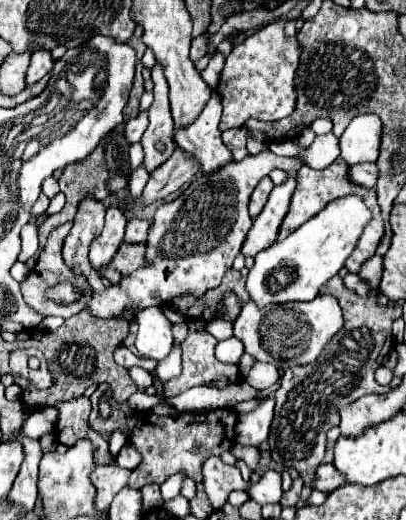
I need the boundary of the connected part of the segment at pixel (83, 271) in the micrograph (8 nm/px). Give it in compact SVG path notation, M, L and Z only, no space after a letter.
M87 195L79 203L73 229L69 231L63 245L65 263L77 275L85 275L95 291L105 291L105 285L101 281L101 275L95 273L93 267L89 265L87 253L89 253L89 243L103 231L103 221L105 221L105 205L99 199Z

